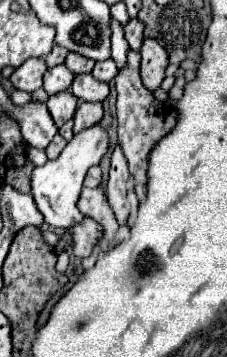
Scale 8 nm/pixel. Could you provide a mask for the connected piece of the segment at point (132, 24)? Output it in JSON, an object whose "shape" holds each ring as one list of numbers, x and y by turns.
{"shape":[[138,18,130,20,130,22,128,22,128,26,124,28,126,40,128,40,130,48,132,48,132,50,136,50,136,52,140,52,140,46,142,46,142,40,144,40,142,32,144,32,144,24,142,24]]}

